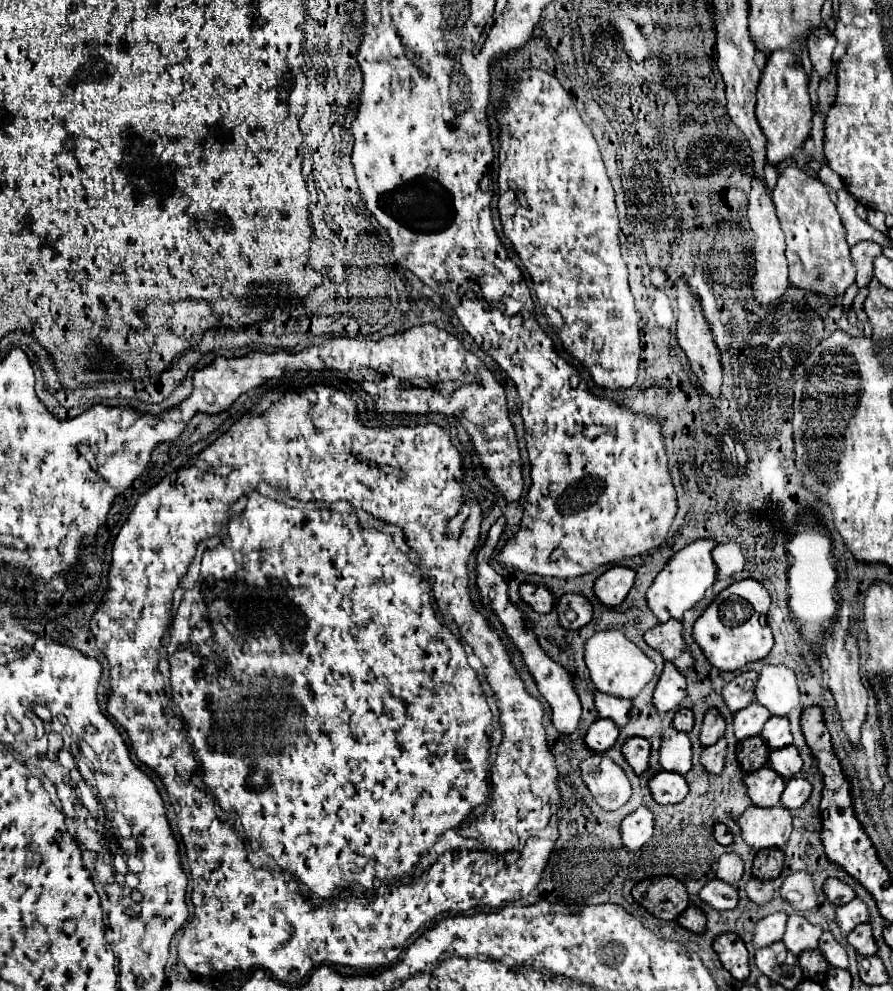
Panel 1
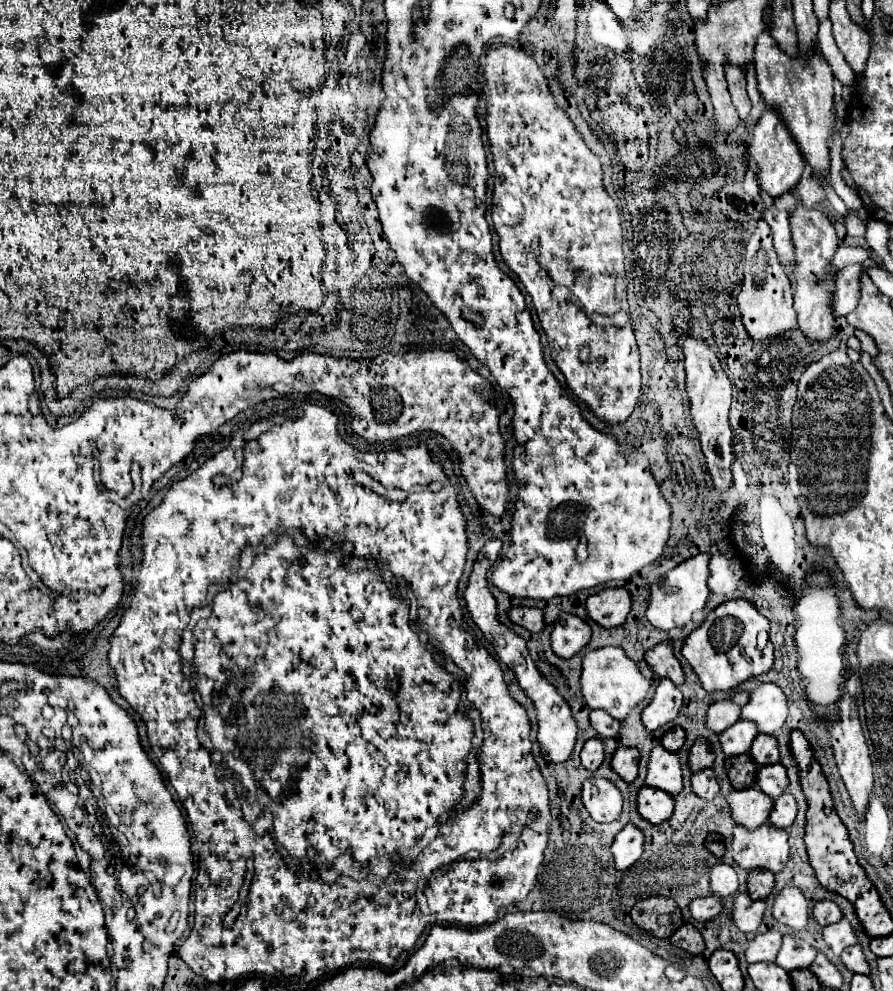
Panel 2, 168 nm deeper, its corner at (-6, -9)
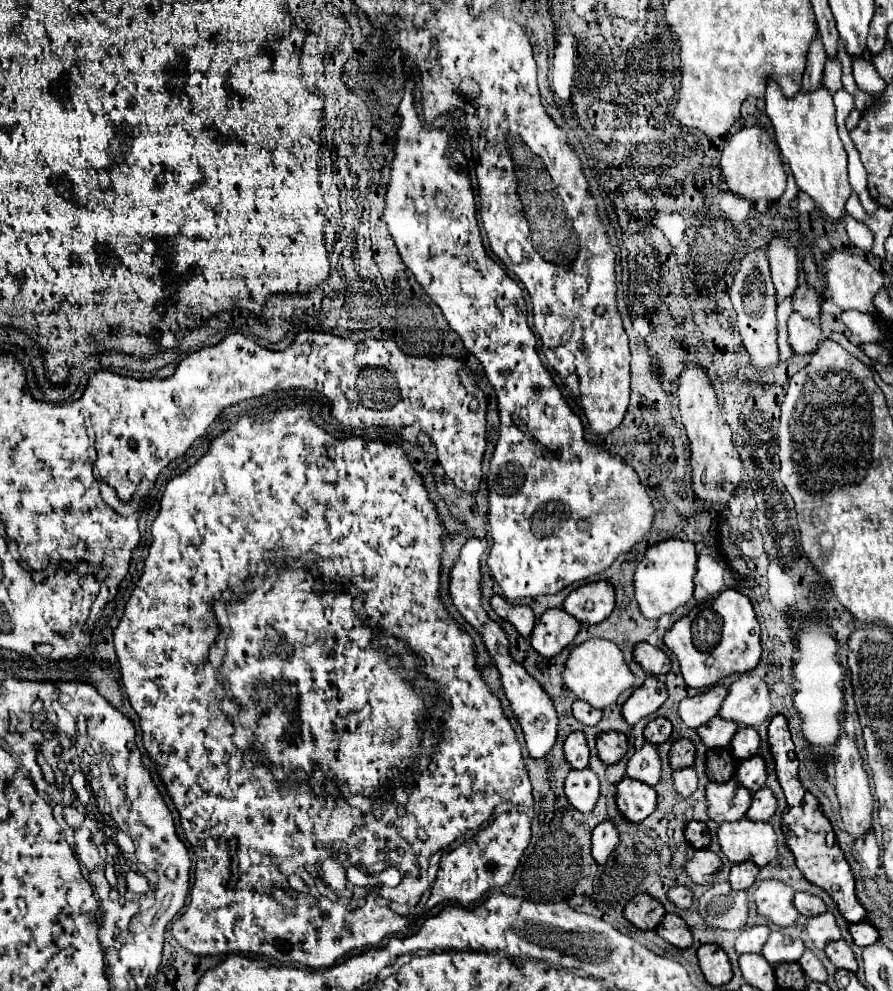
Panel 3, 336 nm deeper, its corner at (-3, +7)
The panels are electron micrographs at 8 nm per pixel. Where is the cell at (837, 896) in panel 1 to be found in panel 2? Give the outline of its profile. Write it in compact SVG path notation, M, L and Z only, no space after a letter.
M820 900L812 908L812 916L816 918L816 922L820 926L828 926L828 924L838 922L844 914L842 914L842 910L840 910L840 906L836 902L832 902L832 900Z

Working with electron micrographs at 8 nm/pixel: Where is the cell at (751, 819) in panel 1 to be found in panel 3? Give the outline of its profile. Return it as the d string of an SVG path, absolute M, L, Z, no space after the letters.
M749 818L723 822L717 830L717 842L733 864L749 860L763 868L777 856L777 836L767 822L753 822Z

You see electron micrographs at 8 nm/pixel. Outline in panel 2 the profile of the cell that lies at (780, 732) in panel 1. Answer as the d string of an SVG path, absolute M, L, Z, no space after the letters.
M758 734L756 740L752 742L752 750L750 756L754 758L754 762L758 766L768 766L768 764L776 764L780 760L780 750L778 750L778 740L774 736L764 736Z

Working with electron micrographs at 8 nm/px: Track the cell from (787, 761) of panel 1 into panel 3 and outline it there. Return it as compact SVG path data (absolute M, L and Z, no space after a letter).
M753 756L753 758L749 758L749 760L739 762L733 776L737 778L737 782L739 782L743 788L749 788L749 792L757 792L757 790L765 784L765 778L767 778L763 758Z

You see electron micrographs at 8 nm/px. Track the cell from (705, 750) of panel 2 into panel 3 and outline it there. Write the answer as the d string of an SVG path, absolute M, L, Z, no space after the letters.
M687 738L677 740L671 750L669 750L669 764L673 770L681 770L681 768L689 768L695 760L695 746L693 742L689 742Z

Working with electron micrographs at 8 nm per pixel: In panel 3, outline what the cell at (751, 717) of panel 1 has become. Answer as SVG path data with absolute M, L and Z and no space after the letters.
M715 716L713 720L701 724L701 728L697 728L697 736L701 738L701 742L707 748L725 748L729 746L731 736L737 732L737 724L733 722L725 722L719 716Z

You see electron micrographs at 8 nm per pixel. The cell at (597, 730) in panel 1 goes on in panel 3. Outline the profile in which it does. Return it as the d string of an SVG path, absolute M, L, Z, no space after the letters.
M573 732L567 736L565 744L563 744L563 754L567 764L573 770L581 770L587 768L589 764L589 748L587 748L587 740L583 736L583 732Z

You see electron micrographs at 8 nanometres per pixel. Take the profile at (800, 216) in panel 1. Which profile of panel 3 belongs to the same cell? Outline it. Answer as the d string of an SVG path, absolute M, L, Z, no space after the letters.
M791 314L789 318L789 344L795 354L811 354L817 350L821 340L821 330L807 318Z

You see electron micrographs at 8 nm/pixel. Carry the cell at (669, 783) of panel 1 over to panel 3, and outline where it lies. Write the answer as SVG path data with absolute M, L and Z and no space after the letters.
M623 778L617 784L615 804L619 814L629 822L643 822L657 806L657 794L651 786L645 786L637 780Z

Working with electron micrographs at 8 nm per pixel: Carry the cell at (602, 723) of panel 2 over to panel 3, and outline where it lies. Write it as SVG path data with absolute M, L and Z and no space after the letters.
M581 700L573 702L573 716L585 726L595 726L601 720L601 712L595 710L593 706L581 702Z

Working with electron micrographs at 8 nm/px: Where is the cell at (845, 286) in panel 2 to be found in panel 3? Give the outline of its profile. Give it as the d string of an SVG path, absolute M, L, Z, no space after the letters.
M807 284L797 286L797 290L793 292L793 312L801 314L813 322L819 322L819 314L821 314L819 294L813 288L809 288Z

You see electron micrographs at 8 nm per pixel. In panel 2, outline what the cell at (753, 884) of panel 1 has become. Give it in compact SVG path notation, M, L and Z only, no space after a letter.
M748 892L740 894L734 902L734 922L742 932L756 932L766 910L766 900L748 900Z

